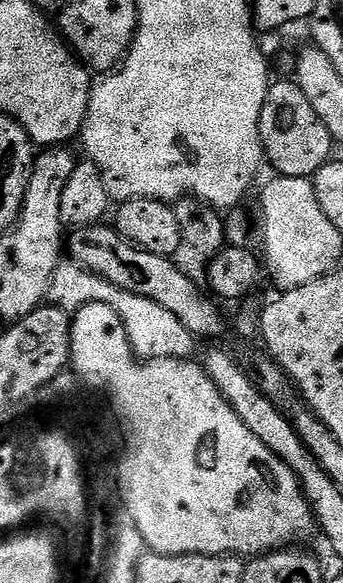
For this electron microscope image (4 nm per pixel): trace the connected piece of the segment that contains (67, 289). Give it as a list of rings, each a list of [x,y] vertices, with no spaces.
[[[61,260],[50,277],[47,289],[46,301],[63,311],[74,314],[76,311],[89,305],[89,303],[107,304],[121,316],[121,324],[125,324],[125,332],[129,336],[131,351],[140,360],[155,360],[161,358],[185,358],[190,359],[197,345],[194,334],[190,334],[169,312],[169,308],[161,308],[154,300],[145,300],[145,296],[137,296],[133,292],[125,292],[113,284],[109,284],[105,278],[89,271],[74,260]]]

